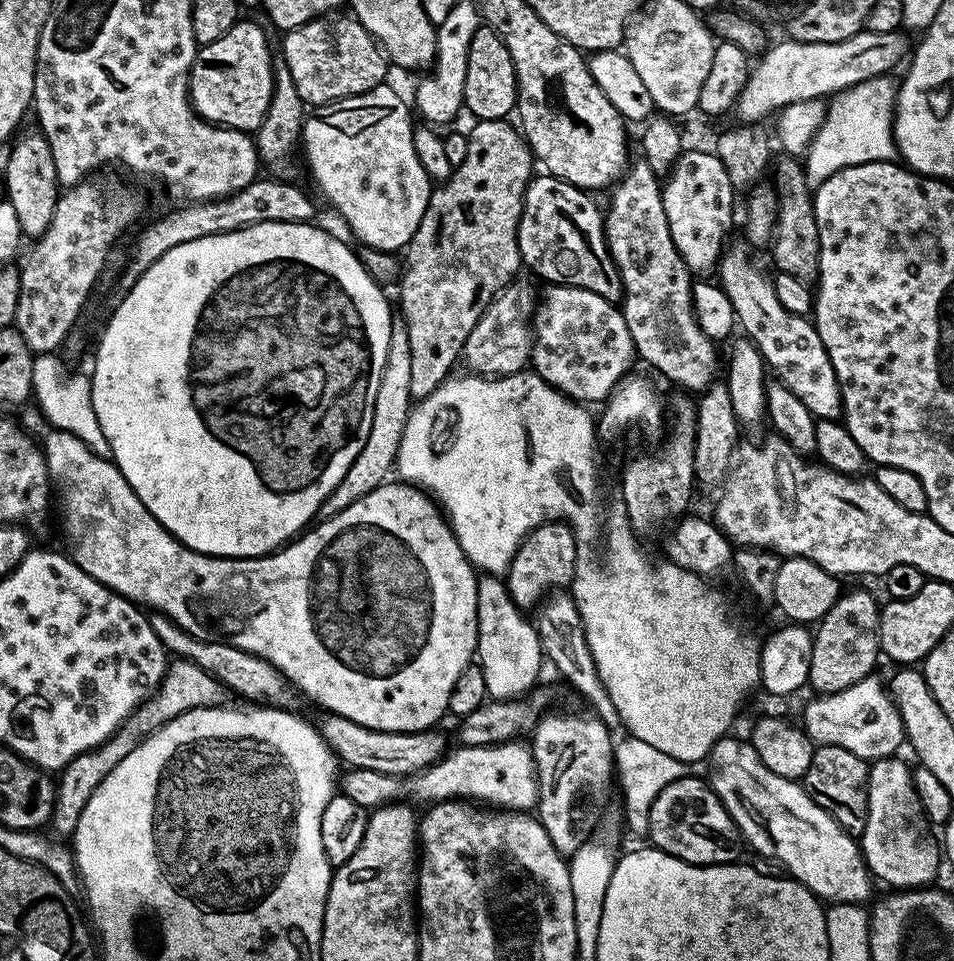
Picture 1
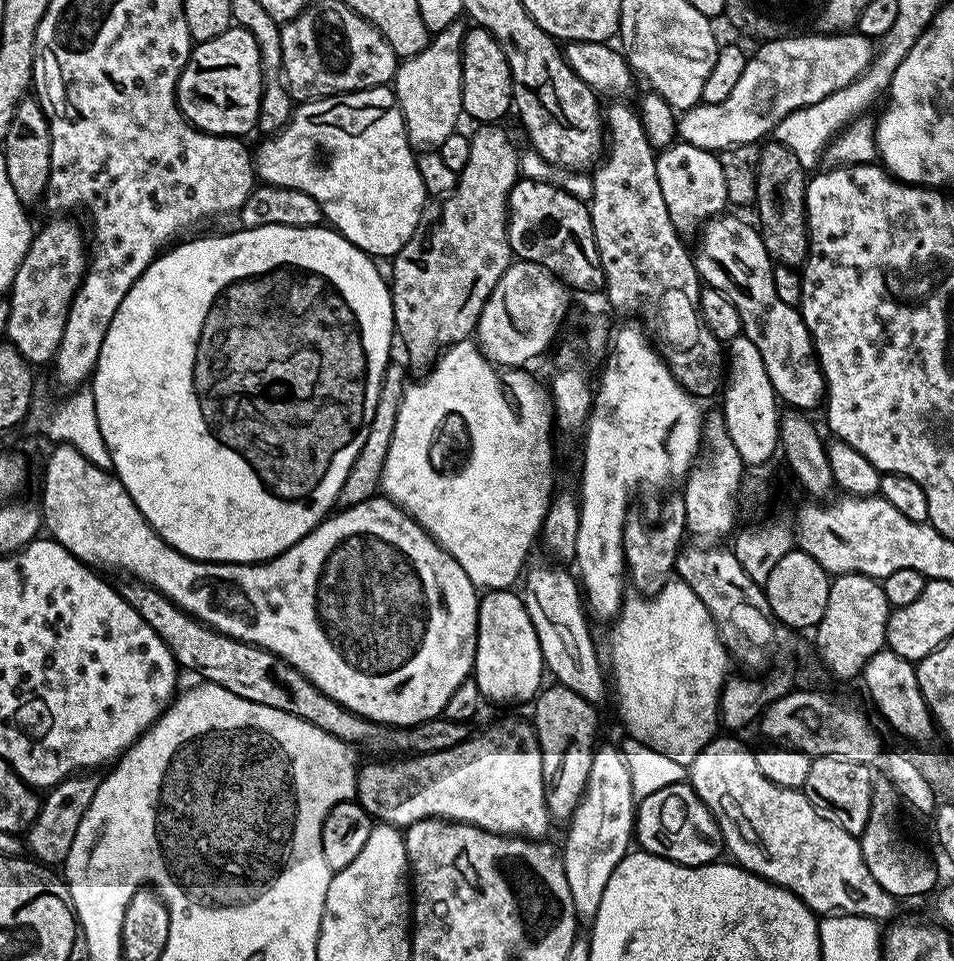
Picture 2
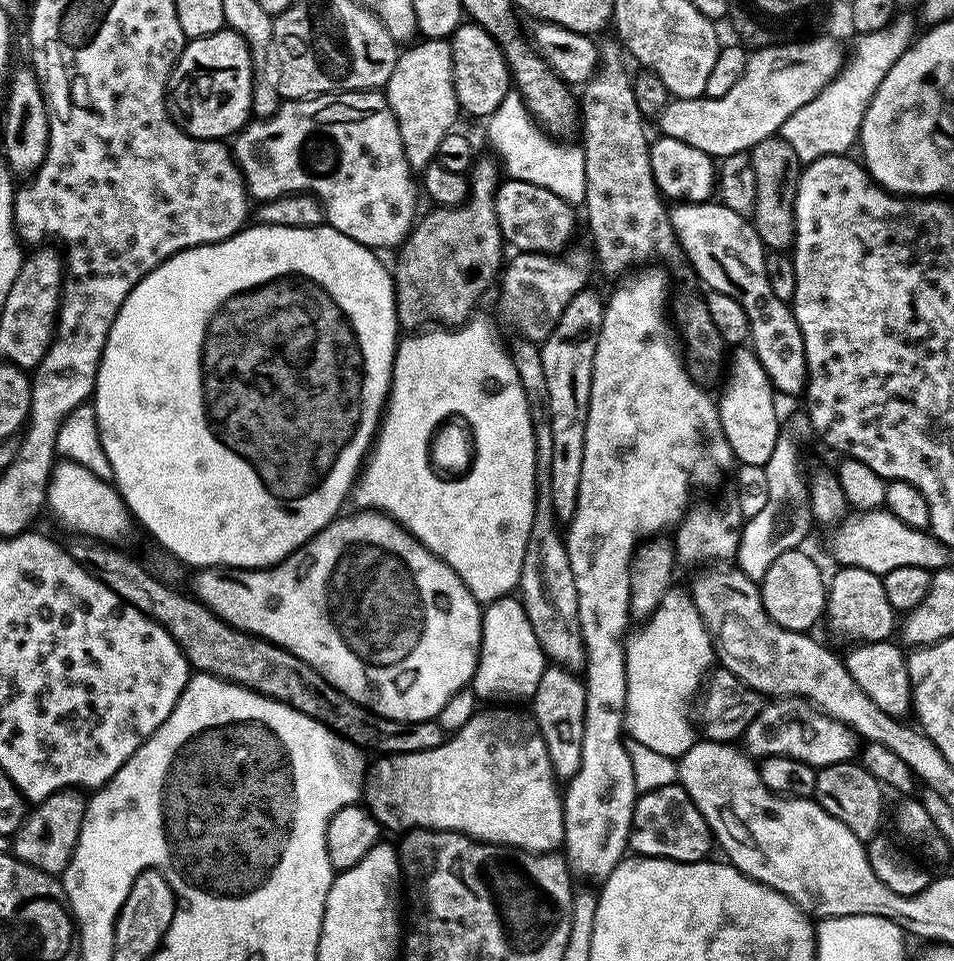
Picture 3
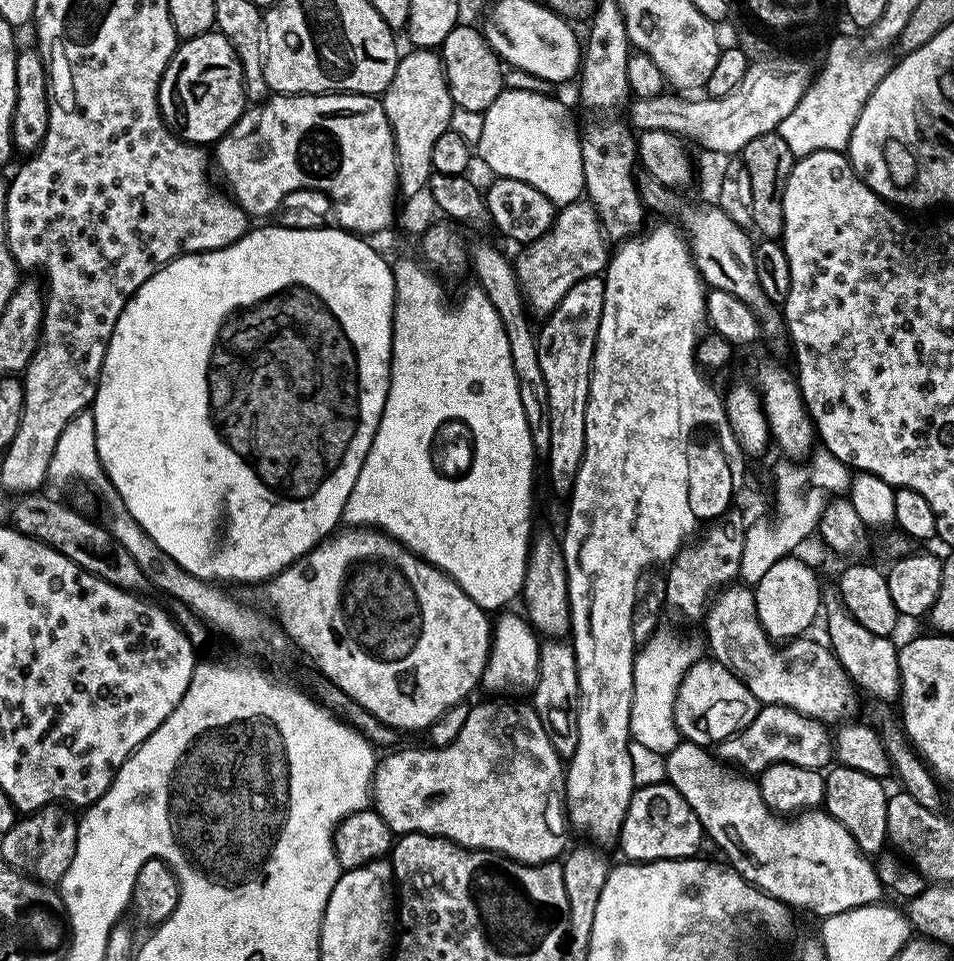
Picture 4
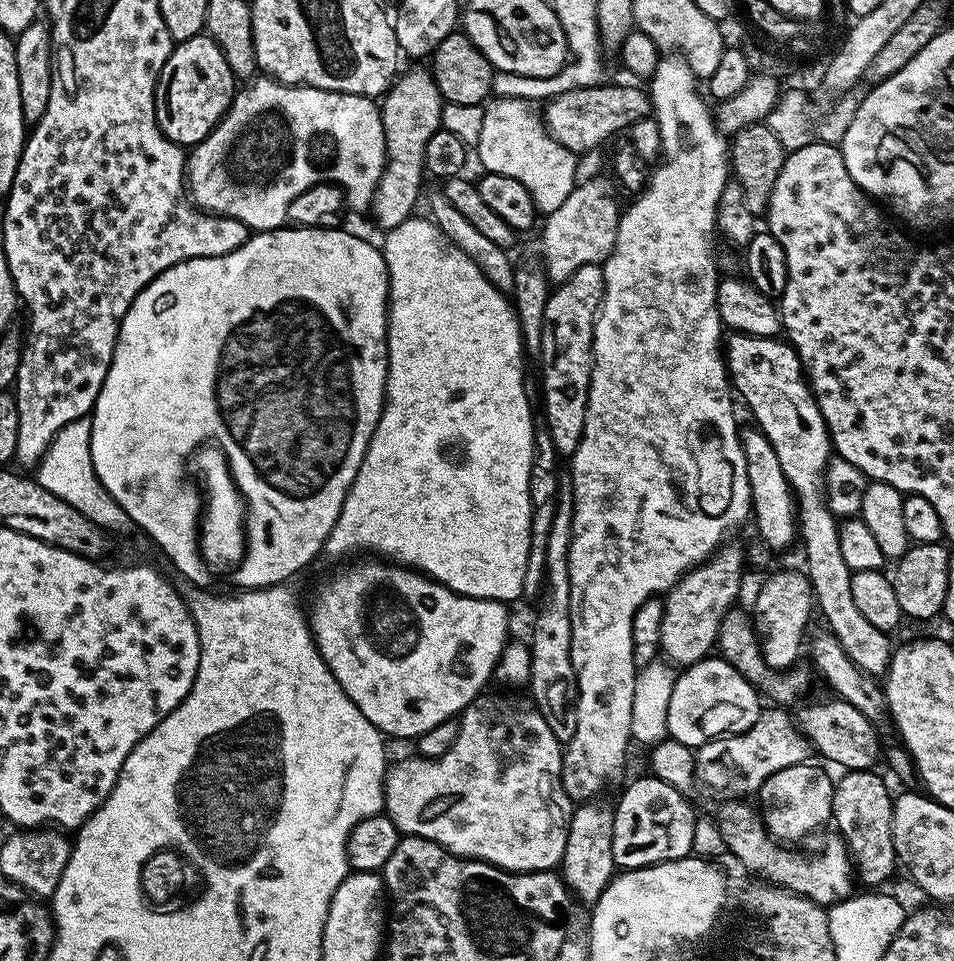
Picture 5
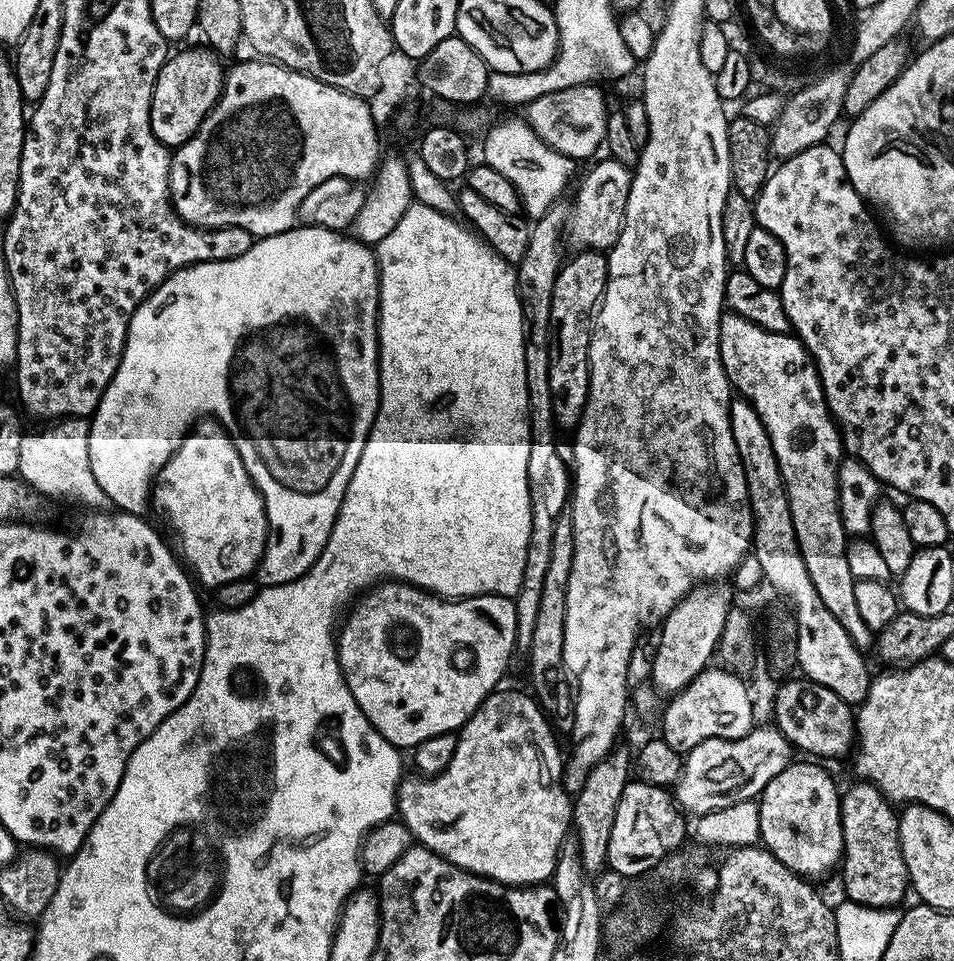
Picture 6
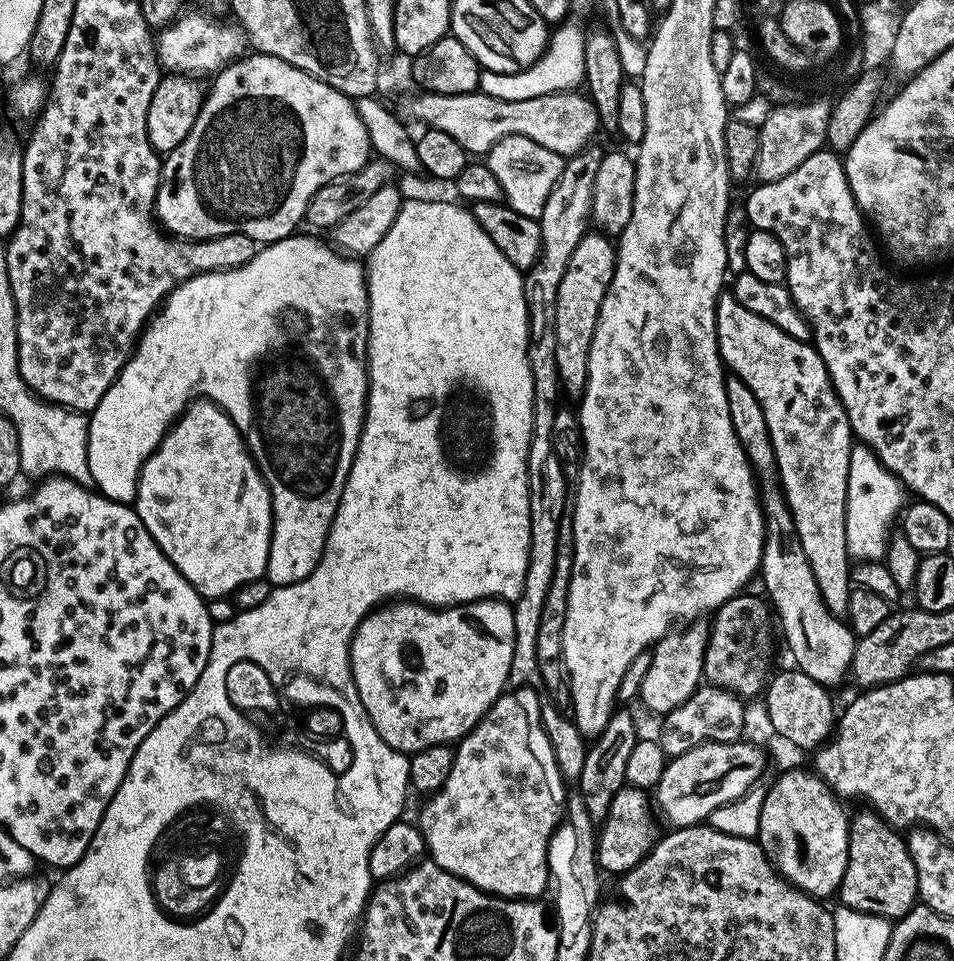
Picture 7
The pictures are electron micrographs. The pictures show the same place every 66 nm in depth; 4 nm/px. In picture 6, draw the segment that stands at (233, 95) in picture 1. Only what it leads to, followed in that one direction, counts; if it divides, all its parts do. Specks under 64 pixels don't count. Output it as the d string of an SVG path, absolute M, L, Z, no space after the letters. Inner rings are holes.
M207 47L188 48L185 52L169 55L160 67L156 85L152 91L150 126L156 139L170 150L175 150L196 133L206 114L220 100L224 88L225 69L215 52Z

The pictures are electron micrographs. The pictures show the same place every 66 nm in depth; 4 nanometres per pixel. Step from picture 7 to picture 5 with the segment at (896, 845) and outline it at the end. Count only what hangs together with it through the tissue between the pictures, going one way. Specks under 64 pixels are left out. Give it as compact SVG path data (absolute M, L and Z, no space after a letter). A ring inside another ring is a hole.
M845 771L841 780L835 781L832 789L832 818L839 839L847 846L854 865L855 875L864 886L884 886L898 868L894 838L892 837L893 793L888 793L888 784L879 776L879 771Z

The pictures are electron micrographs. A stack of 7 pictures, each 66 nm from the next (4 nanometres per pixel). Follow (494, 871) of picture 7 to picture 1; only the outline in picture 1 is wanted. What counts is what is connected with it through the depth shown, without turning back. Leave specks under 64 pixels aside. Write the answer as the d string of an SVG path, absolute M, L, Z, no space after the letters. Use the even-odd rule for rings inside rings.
M523 739L508 740L504 744L479 744L473 748L460 746L457 749L457 752L449 751L436 764L406 776L378 774L374 770L361 768L345 771L345 776L344 773L342 776L343 795L354 798L358 806L369 810L407 800L413 805L423 806L442 800L463 800L479 802L496 810L527 813L535 809L536 801L540 799L536 759Z

